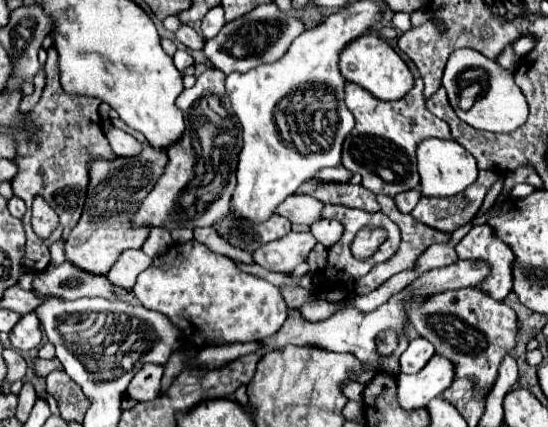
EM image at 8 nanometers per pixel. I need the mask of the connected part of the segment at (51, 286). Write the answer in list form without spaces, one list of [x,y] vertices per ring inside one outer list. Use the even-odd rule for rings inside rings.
[[[64,261],[58,267],[48,267],[42,273],[36,273],[34,279],[34,293],[40,297],[54,293],[64,299],[104,297],[110,301],[120,301],[114,289],[116,285],[110,285],[110,279],[106,275],[86,273],[70,261]]]

